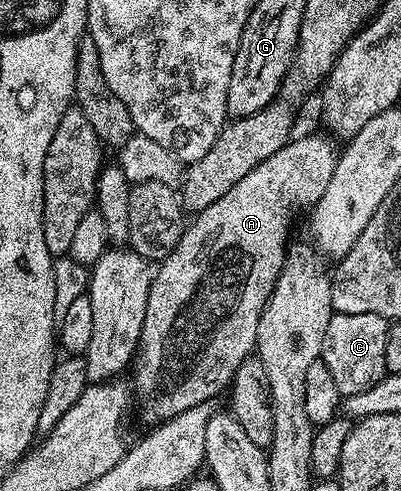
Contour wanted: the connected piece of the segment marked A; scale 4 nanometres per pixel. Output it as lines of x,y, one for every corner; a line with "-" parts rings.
324,133
321,134
309,134
306,138
294,137
286,146
279,148
279,152
275,152
275,156
267,156
267,160
263,160
263,164
259,164
254,170
247,172
247,176
243,176
243,180
239,180
239,184
235,184
230,190
223,192
223,196
219,196
219,200
215,200
215,204
203,208
196,214
192,219
193,223
190,226
188,223
182,229
179,244
175,244
175,248
167,255
165,261
156,267
153,283
147,296
147,316
143,316
143,332
137,345
135,361
131,366
131,375
133,374
131,390
136,401
137,398
141,401
141,406
145,409
147,417
157,418
153,420
164,420
175,417
179,412
187,412
187,408
212,403
214,401
212,398
224,386
226,389
230,385
239,364
243,364
243,360
254,353
259,332
259,316
263,316
263,308
275,288
277,277
281,275
281,269
285,266
285,255
287,247
290,245
289,225
293,222
293,209
296,206
311,208
319,200
319,196
323,196
323,192
327,192
327,184
331,184
331,178
335,176
339,146
332,137
326,136

